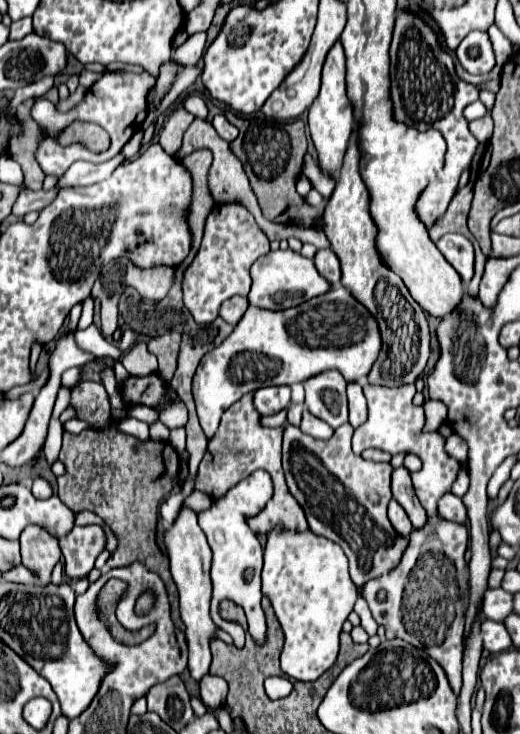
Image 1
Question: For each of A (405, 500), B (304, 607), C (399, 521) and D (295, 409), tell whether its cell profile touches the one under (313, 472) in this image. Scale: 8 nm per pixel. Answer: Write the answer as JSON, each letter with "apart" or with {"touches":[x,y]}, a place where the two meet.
{"A":{"touches":[390,484]},"B":{"touches":[343,552]},"C":{"touches":[391,523]},"D":{"touches":[292,424]}}

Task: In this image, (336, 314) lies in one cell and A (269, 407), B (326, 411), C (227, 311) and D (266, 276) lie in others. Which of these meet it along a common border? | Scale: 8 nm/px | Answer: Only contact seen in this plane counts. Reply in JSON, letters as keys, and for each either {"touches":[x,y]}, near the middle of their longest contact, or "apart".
{"A":{"touches":[271,385]},"B":{"touches":[328,370]},"C":{"touches":[242,316]},"D":{"touches":[292,306]}}

